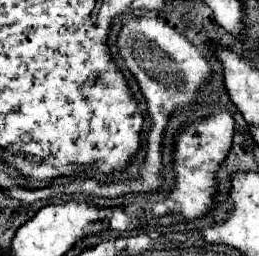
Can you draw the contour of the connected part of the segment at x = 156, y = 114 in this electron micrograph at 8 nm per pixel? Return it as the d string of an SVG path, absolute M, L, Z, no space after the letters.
M134 17L128 19L120 33L118 33L118 55L124 61L124 67L134 75L138 81L140 93L148 105L148 115L152 119L152 127L148 133L146 143L146 157L140 165L140 177L136 179L118 179L112 183L96 183L96 179L74 179L68 183L70 193L84 193L84 195L100 195L100 197L118 197L126 193L142 193L142 191L154 191L160 185L160 143L162 133L168 121L168 115L178 107L188 107L194 103L196 91L202 87L202 83L210 77L210 65L202 57L202 53L178 31L168 27L160 19L152 17Z

